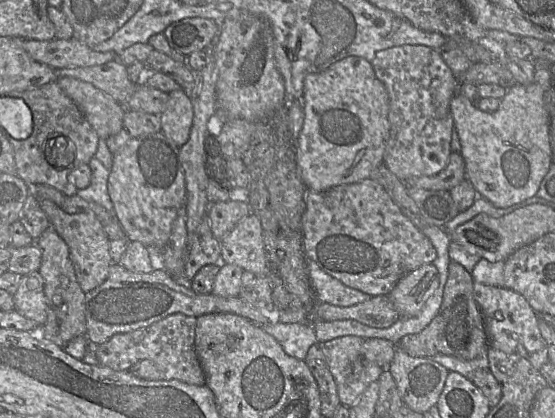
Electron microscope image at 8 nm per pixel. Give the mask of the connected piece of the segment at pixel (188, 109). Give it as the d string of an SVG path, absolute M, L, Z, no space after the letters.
M175 90L169 93L165 110L159 115L161 132L178 148L184 146L190 136L193 124L193 106L188 93Z

